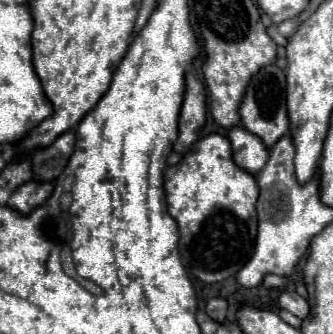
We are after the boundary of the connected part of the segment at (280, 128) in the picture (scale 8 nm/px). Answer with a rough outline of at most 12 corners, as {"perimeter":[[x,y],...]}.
{"perimeter":[[261,69],[241,103],[241,125],[267,149],[289,131],[285,71]]}

